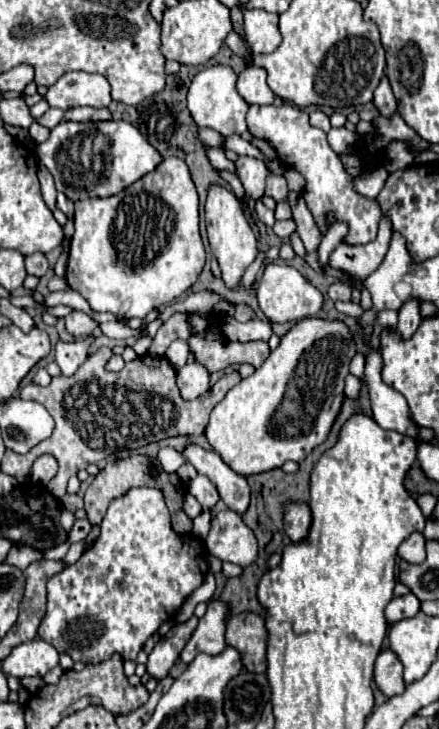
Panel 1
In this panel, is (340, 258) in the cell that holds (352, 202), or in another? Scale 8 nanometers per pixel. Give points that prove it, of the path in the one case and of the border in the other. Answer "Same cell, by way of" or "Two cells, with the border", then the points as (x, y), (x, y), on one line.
Two cells, with the border (342, 242), (347, 245), (361, 246), (374, 241), (378, 235), (379, 223), (384, 215)

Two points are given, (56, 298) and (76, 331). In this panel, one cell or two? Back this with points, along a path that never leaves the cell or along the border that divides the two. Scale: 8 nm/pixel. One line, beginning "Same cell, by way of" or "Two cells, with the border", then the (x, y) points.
Two cells, with the border (74, 311), (83, 311), (84, 313), (90, 315), (92, 319), (98, 321), (98, 323), (100, 324)

